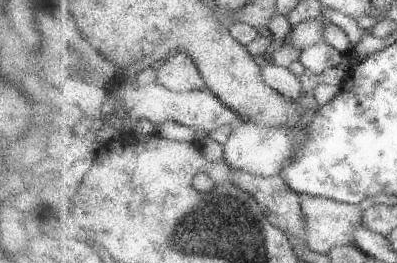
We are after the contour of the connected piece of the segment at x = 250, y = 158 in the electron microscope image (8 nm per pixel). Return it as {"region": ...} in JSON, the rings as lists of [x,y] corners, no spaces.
{"region":[[[243,123],[232,131],[223,145],[224,159],[233,169],[247,171],[260,177],[281,175],[285,163],[293,156],[294,142],[292,133],[285,127],[267,127],[255,123]]]}

